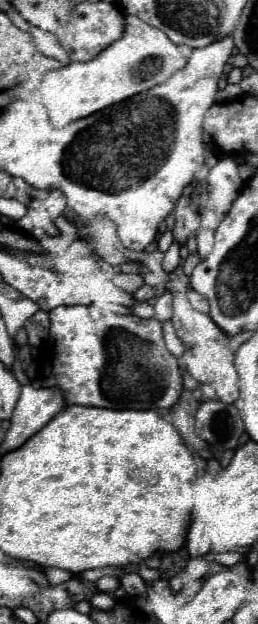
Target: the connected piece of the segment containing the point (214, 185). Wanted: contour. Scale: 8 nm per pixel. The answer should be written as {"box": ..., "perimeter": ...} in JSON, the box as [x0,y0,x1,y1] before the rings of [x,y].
{"box":[198,157,242,259],"perimeter":[[[222,157],[208,173],[208,197],[210,205],[202,215],[198,227],[198,255],[204,259],[214,245],[214,231],[222,217],[228,213],[234,199],[240,195],[242,179],[238,175],[238,165],[232,157]]]}

